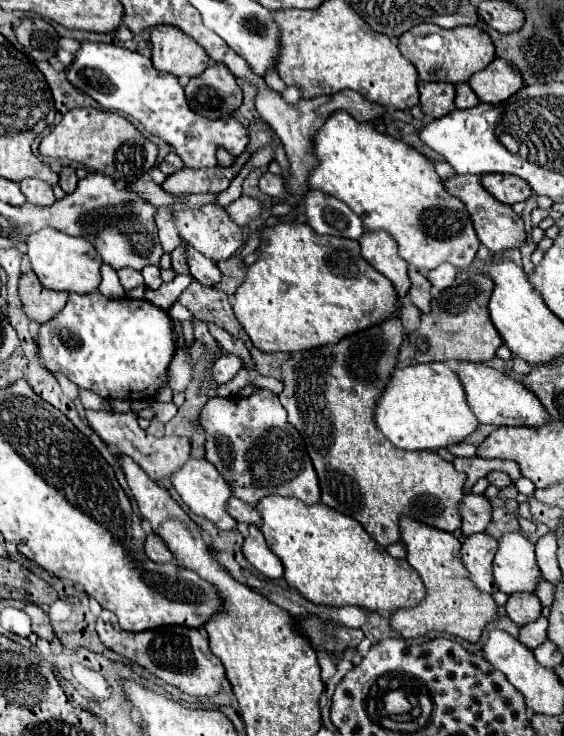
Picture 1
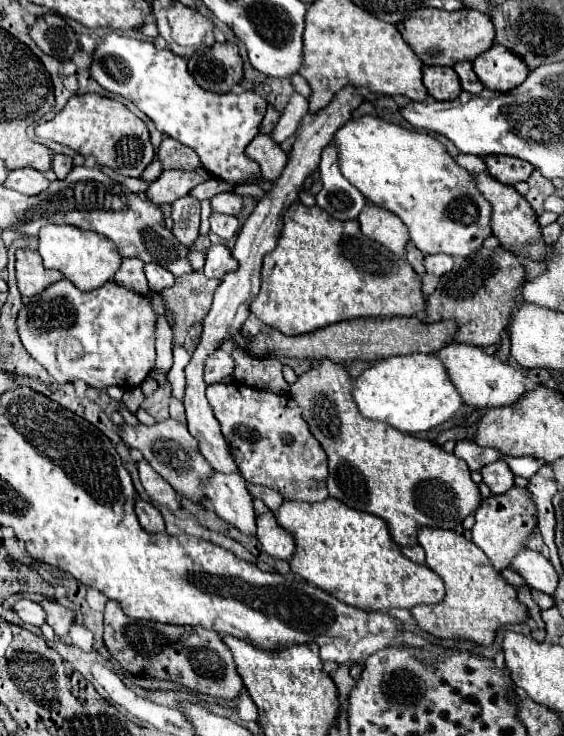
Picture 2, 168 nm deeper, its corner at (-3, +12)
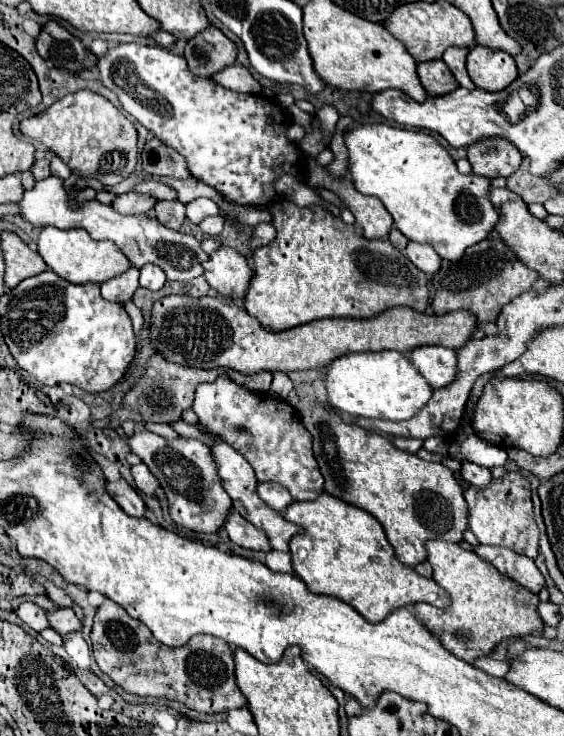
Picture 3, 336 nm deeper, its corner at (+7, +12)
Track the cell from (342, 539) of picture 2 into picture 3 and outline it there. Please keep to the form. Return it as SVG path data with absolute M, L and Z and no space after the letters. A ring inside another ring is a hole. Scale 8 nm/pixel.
M322 492L312 502L292 502L282 514L304 528L302 536L290 540L290 554L294 572L306 582L310 592L330 594L348 602L368 622L380 622L390 612L418 602L448 608L446 590L396 558L382 524L370 512Z

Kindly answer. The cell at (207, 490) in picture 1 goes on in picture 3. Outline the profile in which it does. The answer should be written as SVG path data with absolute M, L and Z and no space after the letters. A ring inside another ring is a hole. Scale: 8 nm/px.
M232 510L224 522L224 530L228 532L230 540L242 548L248 550L256 550L256 552L270 552L270 544L268 544L268 536L264 530L256 528L254 524L250 524L248 520L244 520L236 510Z

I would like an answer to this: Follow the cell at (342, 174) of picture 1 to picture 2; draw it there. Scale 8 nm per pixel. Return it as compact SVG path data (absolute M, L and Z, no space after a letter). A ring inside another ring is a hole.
M360 116L338 128L334 134L334 146L338 150L338 166L342 176L356 186L368 202L394 212L408 226L410 240L422 254L442 252L448 256L468 256L482 246L484 238L492 234L492 210L488 210L486 198L478 192L472 174L460 168L436 138L386 122L378 116Z

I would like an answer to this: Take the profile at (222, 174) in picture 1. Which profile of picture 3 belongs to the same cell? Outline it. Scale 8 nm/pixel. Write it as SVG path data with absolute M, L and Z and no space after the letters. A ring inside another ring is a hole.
M126 192L114 198L112 208L116 208L116 212L128 216L128 214L148 214L154 208L156 200L152 196L142 196L136 192Z

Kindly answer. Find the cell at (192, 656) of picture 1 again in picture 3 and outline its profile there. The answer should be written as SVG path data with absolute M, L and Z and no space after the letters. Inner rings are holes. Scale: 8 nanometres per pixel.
M108 598L94 616L90 638L100 670L130 694L178 700L204 714L228 712L248 704L234 680L234 648L220 638L198 634L180 648L168 648L160 644L140 620L128 616L124 608Z

